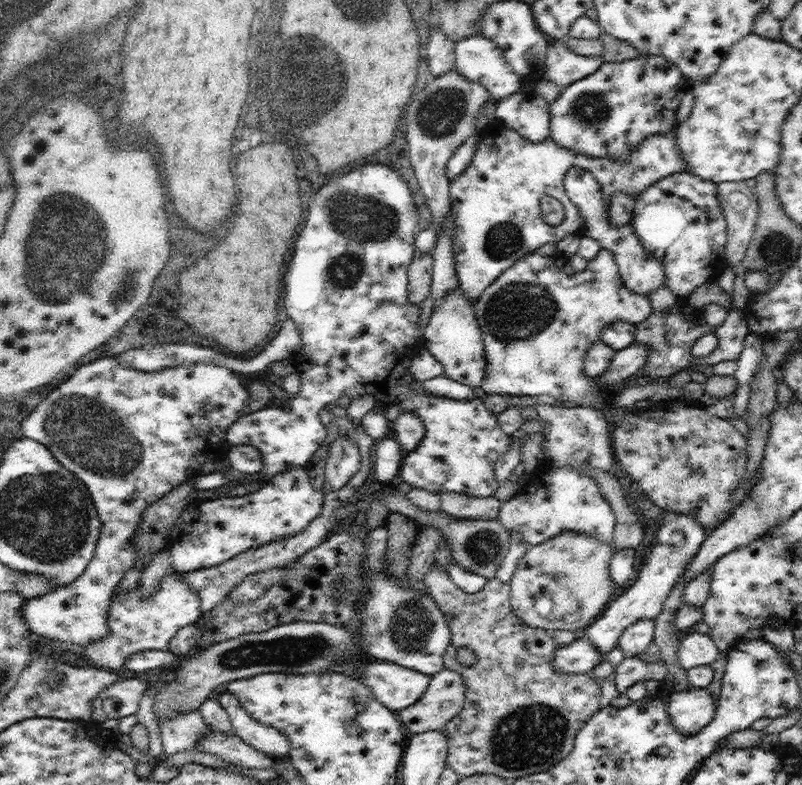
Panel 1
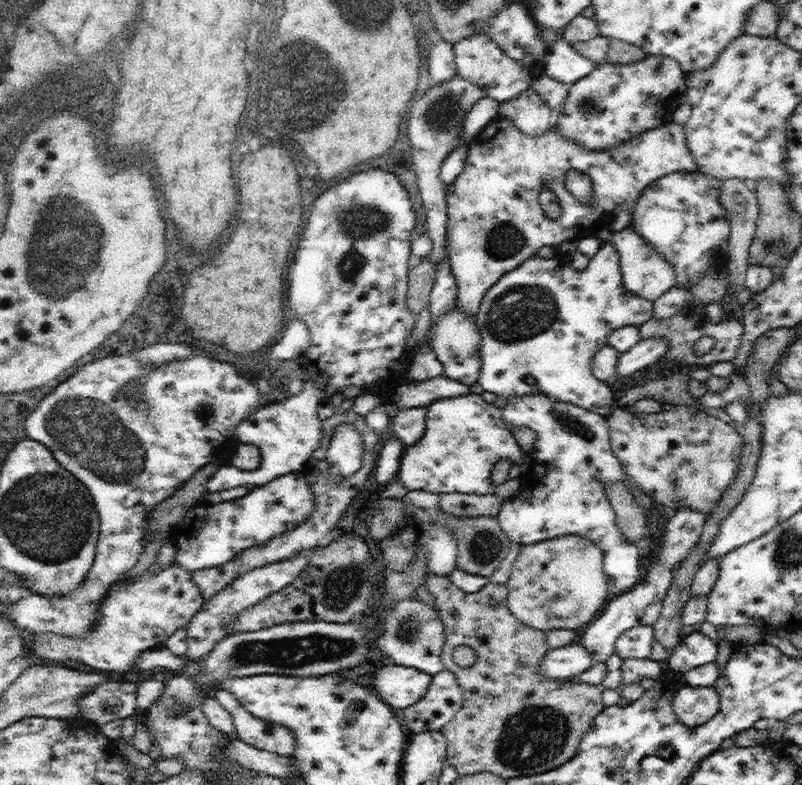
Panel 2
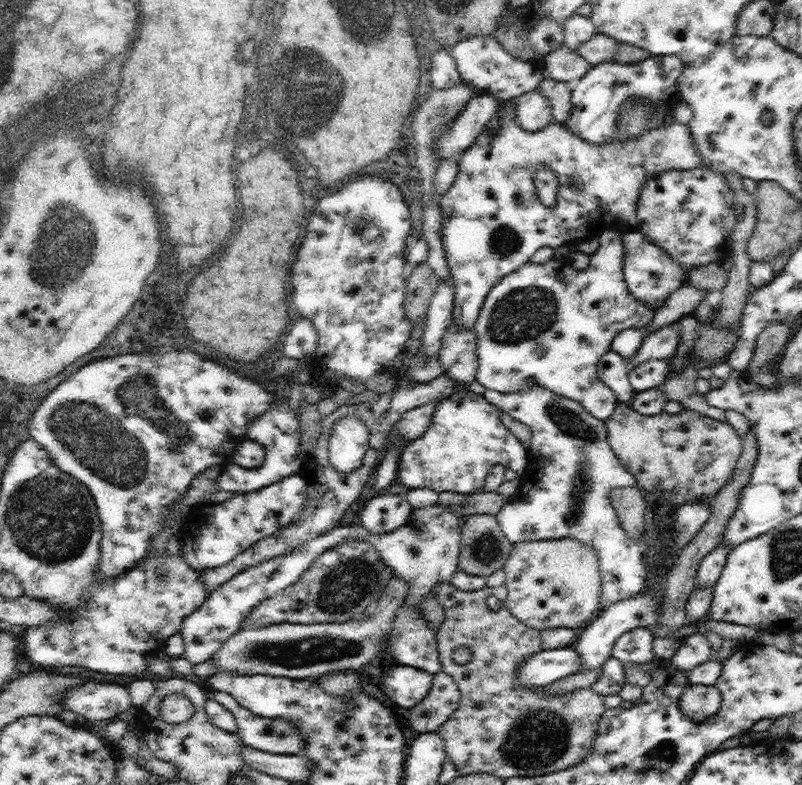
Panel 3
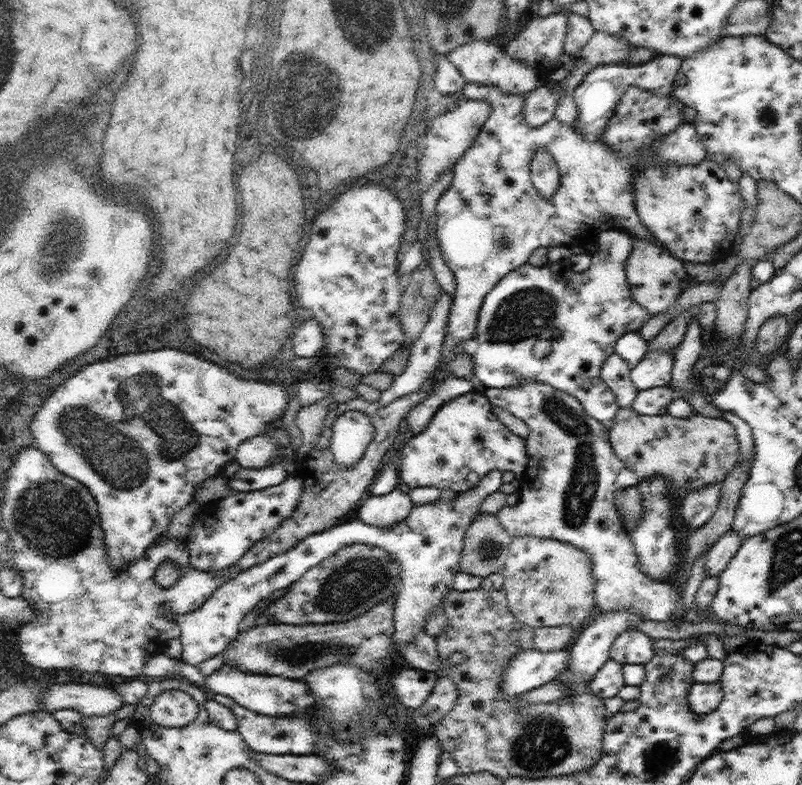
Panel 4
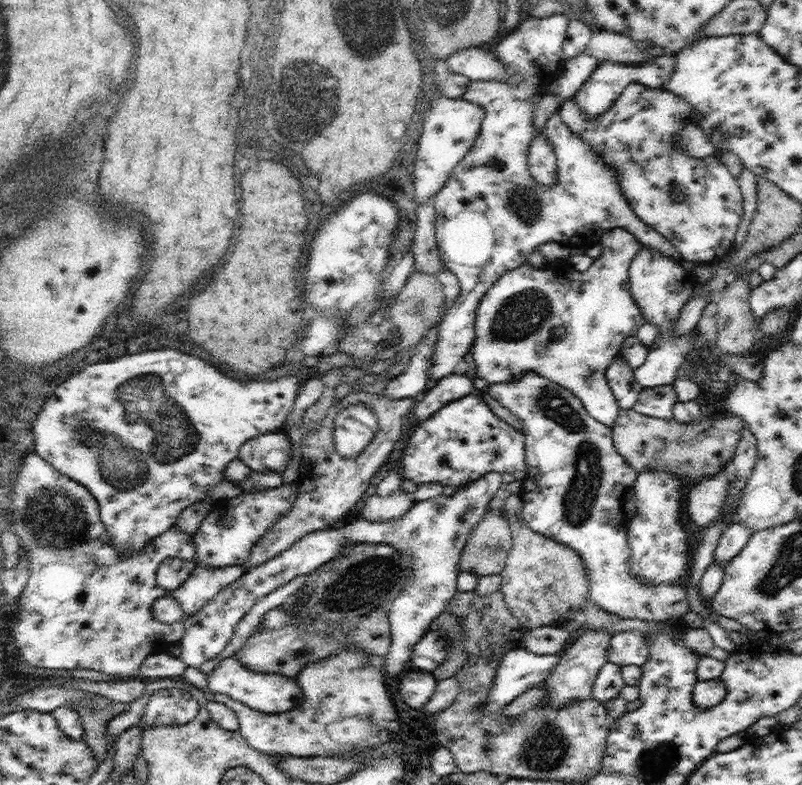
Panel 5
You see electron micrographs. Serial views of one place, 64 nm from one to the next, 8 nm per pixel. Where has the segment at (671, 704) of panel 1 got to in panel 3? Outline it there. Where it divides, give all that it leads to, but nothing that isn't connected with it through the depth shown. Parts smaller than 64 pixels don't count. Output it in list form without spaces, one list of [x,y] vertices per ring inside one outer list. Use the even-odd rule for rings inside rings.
[[[687,686],[685,692],[681,692],[679,708],[685,716],[689,716],[693,722],[703,722],[705,718],[717,714],[721,708],[721,692],[717,692],[717,686]]]

